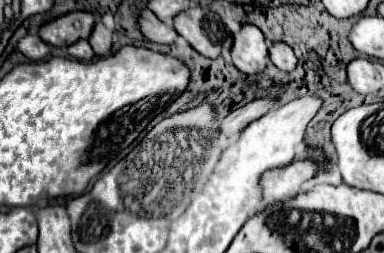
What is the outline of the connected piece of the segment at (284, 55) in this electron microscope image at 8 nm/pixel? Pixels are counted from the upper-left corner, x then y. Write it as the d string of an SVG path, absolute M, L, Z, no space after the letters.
M273 43L269 49L269 57L273 65L277 65L283 71L293 71L297 65L297 57L287 43Z

